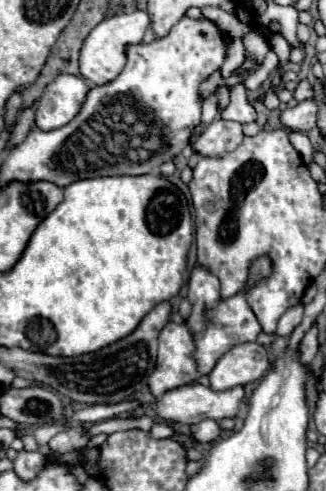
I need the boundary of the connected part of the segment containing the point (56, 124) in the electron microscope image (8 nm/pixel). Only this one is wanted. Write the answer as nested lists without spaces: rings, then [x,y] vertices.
[[[61,74],[45,88],[37,106],[35,126],[47,132],[69,124],[81,110],[87,92],[89,86],[83,78]]]

